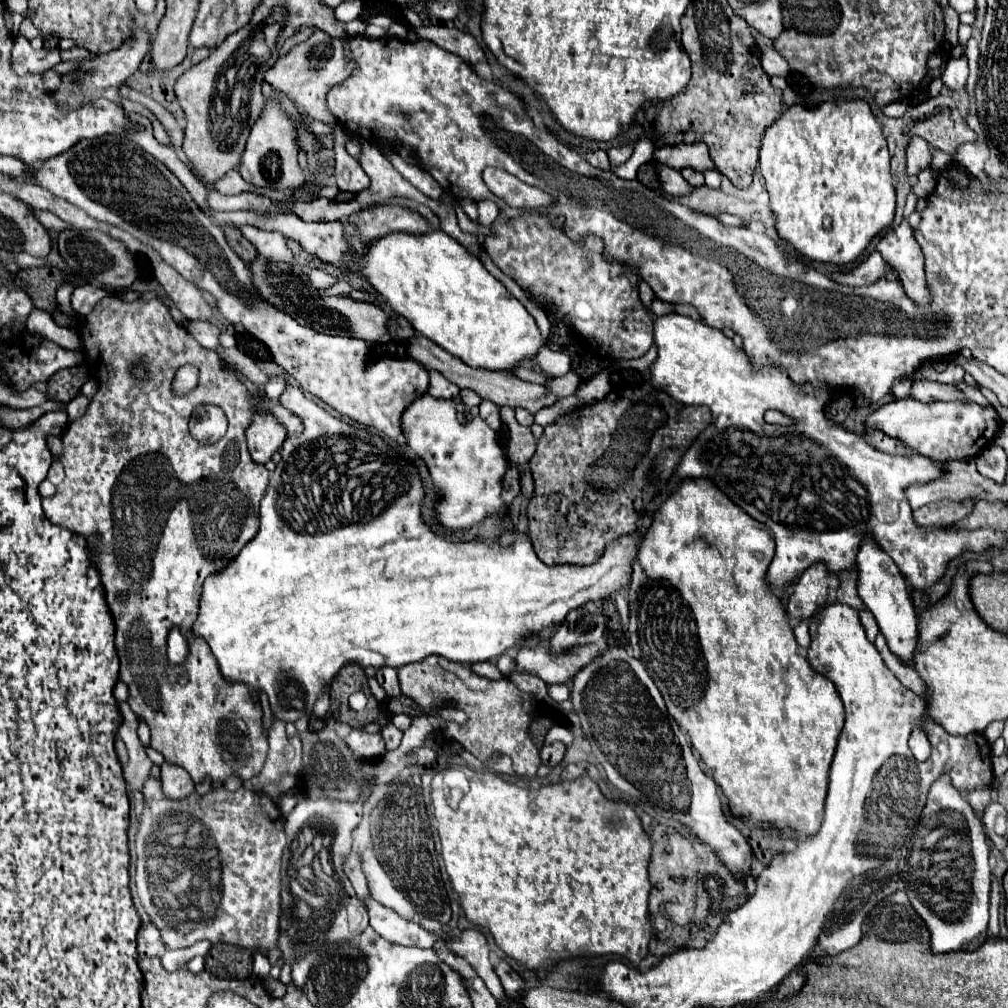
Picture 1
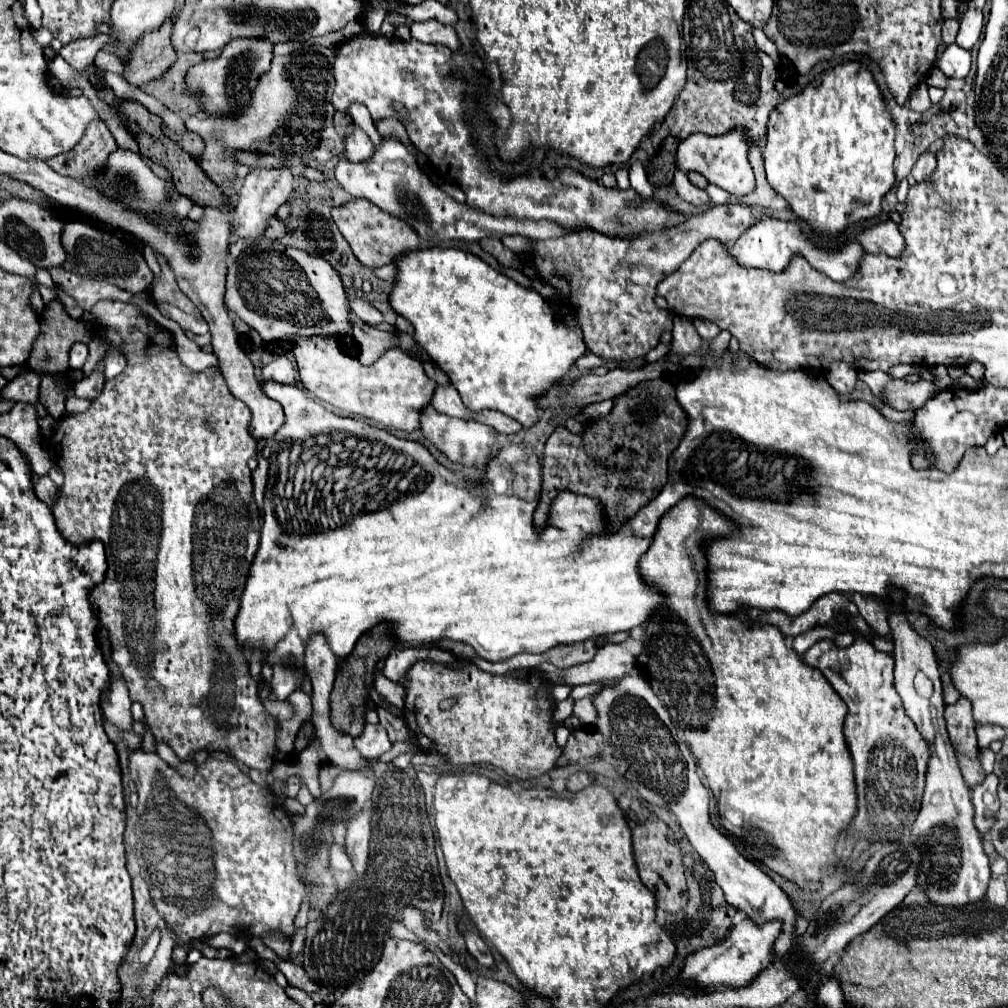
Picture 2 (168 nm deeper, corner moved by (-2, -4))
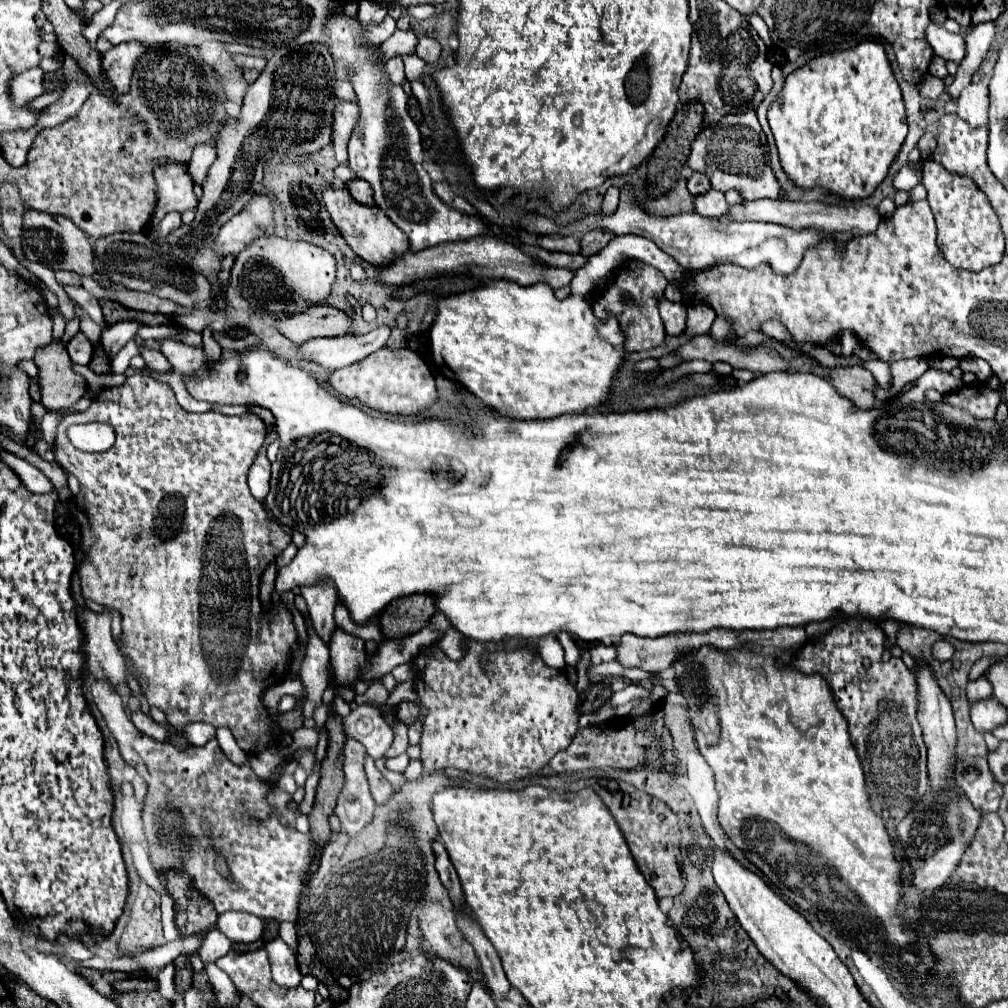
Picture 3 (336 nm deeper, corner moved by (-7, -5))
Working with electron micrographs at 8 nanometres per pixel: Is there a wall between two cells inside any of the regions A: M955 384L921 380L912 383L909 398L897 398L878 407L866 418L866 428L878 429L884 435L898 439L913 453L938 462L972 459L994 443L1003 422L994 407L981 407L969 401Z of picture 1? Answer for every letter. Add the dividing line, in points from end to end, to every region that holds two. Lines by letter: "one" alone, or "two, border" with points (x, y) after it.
A: two, border (909, 398), (911, 397), (923, 402), (936, 400), (963, 402), (968, 400)

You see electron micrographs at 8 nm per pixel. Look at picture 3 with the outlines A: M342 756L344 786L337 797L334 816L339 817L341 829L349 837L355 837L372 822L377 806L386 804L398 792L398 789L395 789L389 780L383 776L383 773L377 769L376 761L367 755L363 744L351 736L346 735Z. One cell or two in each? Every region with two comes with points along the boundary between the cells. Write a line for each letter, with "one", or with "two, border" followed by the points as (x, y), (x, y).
A: two, border (367, 755), (363, 761), (365, 779), (368, 782), (371, 797), (377, 805)

